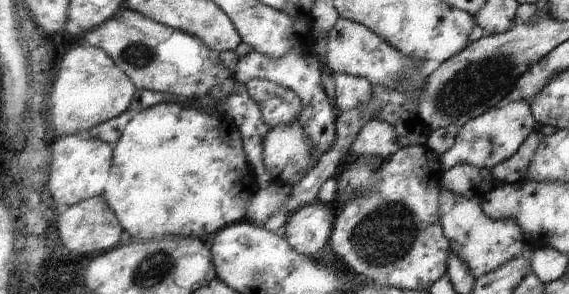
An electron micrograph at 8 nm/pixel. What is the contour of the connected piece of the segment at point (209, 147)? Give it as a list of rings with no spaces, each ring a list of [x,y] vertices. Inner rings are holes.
[[[169,96],[169,99],[172,100],[159,103],[136,114],[127,123],[118,141],[113,145],[114,151],[110,175],[107,179],[102,197],[115,213],[116,219],[120,222],[123,230],[127,230],[131,238],[135,240],[139,240],[139,238],[141,240],[149,240],[149,238],[156,239],[167,235],[204,239],[212,232],[217,232],[227,225],[244,220],[247,206],[246,202],[252,194],[255,194],[259,190],[259,186],[261,186],[257,184],[254,172],[248,166],[239,129],[231,119],[221,116],[219,112],[199,112],[195,108],[191,108],[191,106],[185,106],[185,104],[179,103],[178,99],[174,99],[173,96]]]

